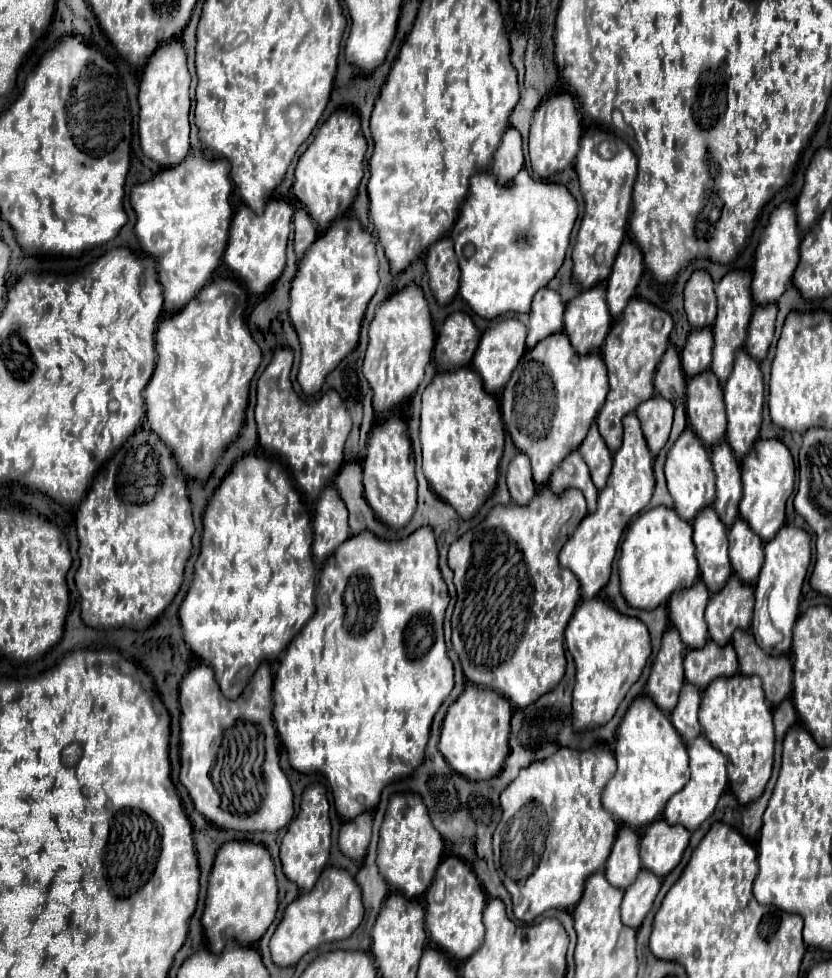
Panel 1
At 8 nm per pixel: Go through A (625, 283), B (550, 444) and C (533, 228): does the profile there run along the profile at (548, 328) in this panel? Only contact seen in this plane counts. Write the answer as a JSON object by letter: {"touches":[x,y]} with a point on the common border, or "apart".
{"A":"apart","B":{"touches":[544,339]},"C":{"touches":[533,297]}}

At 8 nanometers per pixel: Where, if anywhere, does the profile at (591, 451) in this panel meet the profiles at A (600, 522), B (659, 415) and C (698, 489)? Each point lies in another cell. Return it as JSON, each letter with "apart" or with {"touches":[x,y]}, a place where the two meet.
{"A":{"touches":[609,472]},"B":"apart","C":"apart"}

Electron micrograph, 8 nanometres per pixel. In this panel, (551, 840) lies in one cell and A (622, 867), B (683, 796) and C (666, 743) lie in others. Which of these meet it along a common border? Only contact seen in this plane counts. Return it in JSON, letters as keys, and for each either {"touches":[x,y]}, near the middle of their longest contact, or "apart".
{"A":{"touches":[611,848]},"B":"apart","C":{"touches":[605,786]}}

